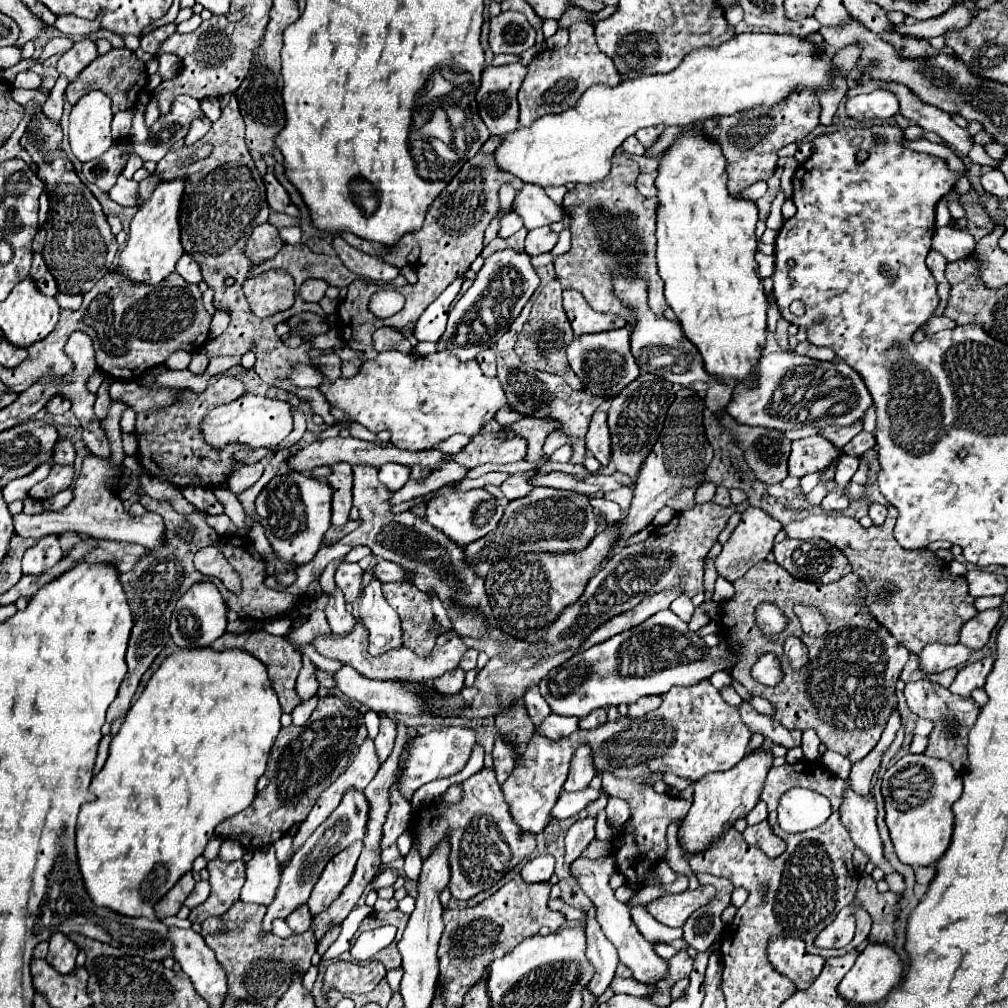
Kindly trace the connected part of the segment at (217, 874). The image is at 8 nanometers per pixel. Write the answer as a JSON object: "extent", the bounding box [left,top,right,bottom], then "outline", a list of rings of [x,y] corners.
{"extent":[189,859,245,923],"outline":[[[213,859],[207,863],[209,869],[209,883],[211,883],[211,895],[209,899],[191,909],[189,921],[201,923],[207,917],[221,917],[235,901],[239,901],[241,887],[245,883],[245,863],[233,861],[227,863],[223,859]]]}

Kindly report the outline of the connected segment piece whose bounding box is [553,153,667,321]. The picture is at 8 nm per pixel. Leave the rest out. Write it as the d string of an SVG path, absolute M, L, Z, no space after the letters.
M623 153L613 155L609 175L599 185L577 185L563 199L563 207L571 219L571 249L555 259L555 273L563 289L583 293L585 301L599 313L615 313L631 321L627 309L615 301L611 293L611 271L627 269L627 273L643 273L649 281L649 307L655 315L663 315L667 301L663 281L657 275L655 261L655 217L657 199L645 199L635 193L635 177L639 165Z

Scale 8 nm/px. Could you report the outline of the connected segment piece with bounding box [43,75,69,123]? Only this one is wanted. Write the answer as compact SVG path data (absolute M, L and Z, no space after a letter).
M59 75L57 83L55 83L55 87L53 87L53 91L51 91L49 99L47 99L47 103L43 105L43 113L45 113L49 119L57 121L57 123L61 121L61 113L63 113L63 95L65 95L67 85L69 85L69 79L67 79L65 75Z

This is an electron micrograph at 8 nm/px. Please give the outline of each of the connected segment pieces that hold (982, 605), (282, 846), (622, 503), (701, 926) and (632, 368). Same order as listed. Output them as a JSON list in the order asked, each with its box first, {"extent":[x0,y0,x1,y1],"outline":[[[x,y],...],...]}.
[{"extent":[975,597,1001,611],"outline":[[[981,597],[981,599],[975,599],[975,609],[977,611],[987,611],[987,609],[995,609],[1001,605],[1001,597]]]},{"extent":[275,835,291,861],"outline":[[[287,835],[287,837],[281,837],[275,845],[275,853],[277,853],[277,859],[279,861],[285,861],[287,857],[289,857],[289,851],[291,851],[291,835]]]},{"extent":[604,487,633,511],"outline":[[[622,487],[610,493],[605,493],[604,498],[616,502],[623,511],[627,511],[633,498],[633,490],[628,487]]]},{"extent":[683,873,733,951],"outline":[[[695,873],[701,885],[713,885],[717,887],[717,897],[697,909],[687,923],[683,925],[683,939],[697,951],[705,951],[709,949],[715,941],[721,939],[723,935],[723,923],[721,923],[721,913],[729,907],[731,903],[731,893],[733,893],[733,885],[731,881],[723,879],[723,877],[713,877],[707,873]]]},{"extent":[567,329,639,397],"outline":[[[613,329],[603,333],[577,335],[567,347],[567,359],[573,373],[581,379],[583,389],[597,397],[615,397],[619,395],[631,381],[639,377],[639,367],[631,355],[629,347],[629,329]]]}]

